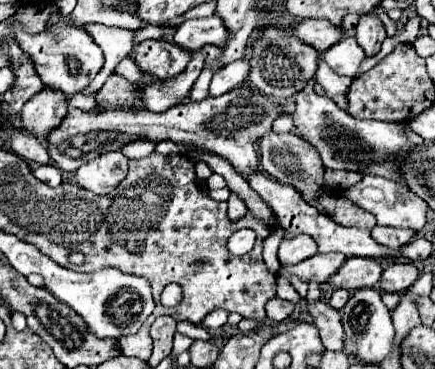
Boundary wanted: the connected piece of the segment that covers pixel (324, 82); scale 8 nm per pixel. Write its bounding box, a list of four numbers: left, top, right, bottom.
[315,63,351,99]

